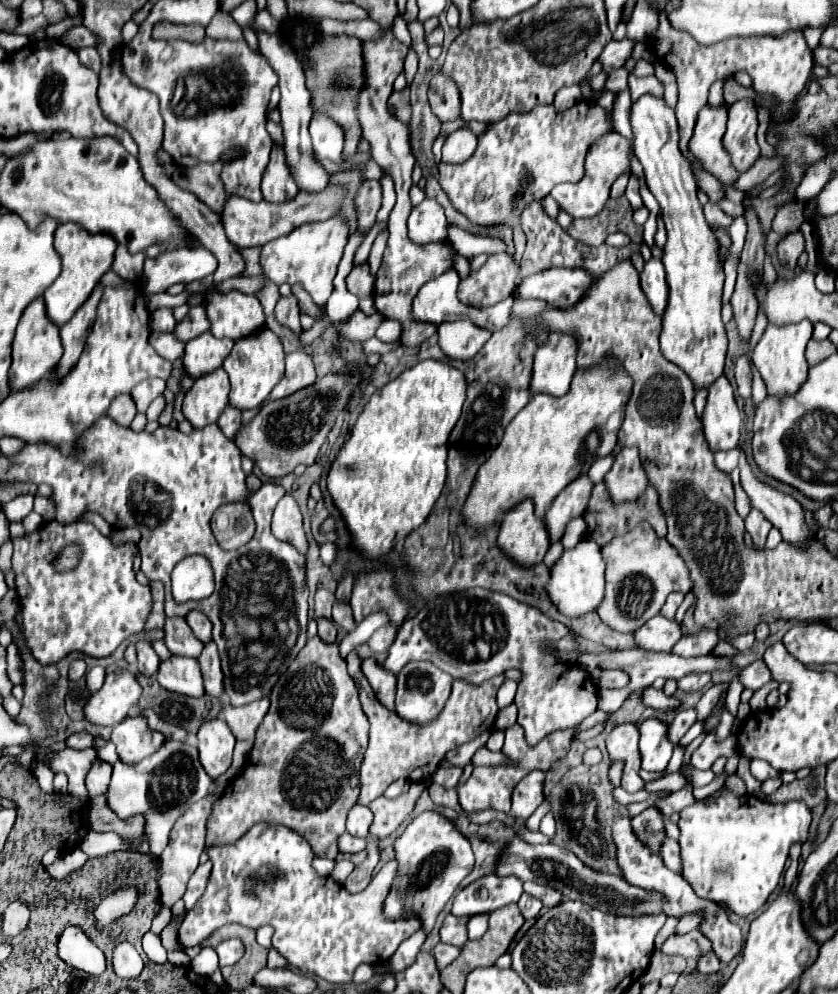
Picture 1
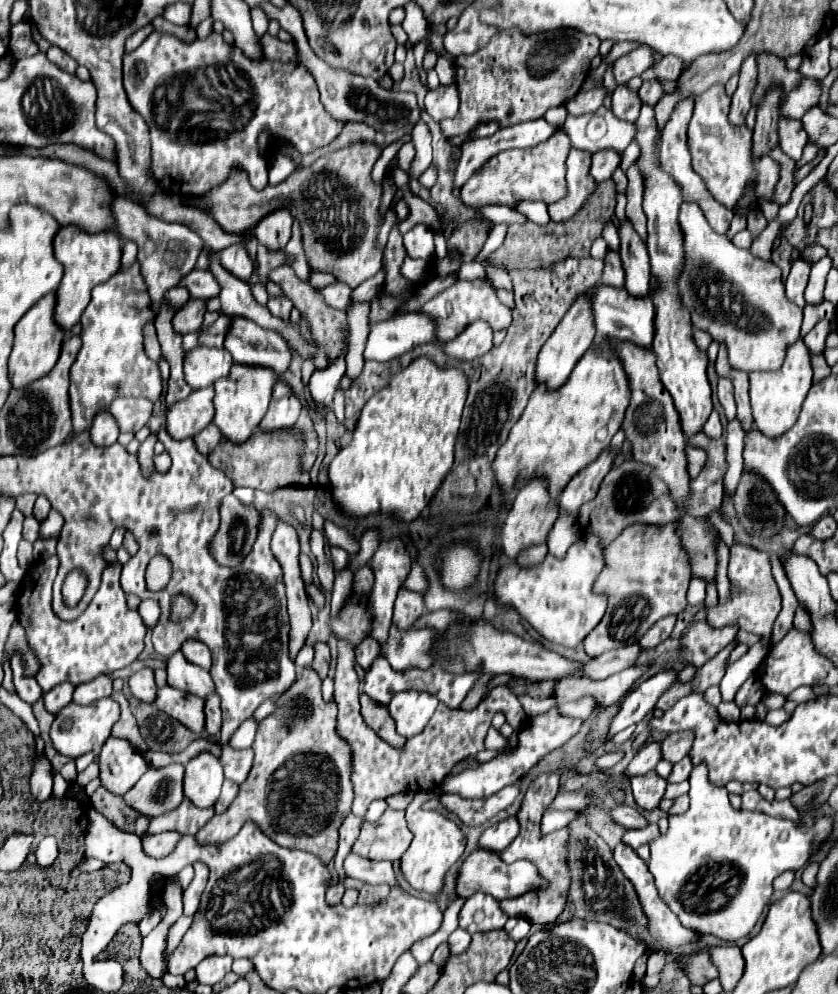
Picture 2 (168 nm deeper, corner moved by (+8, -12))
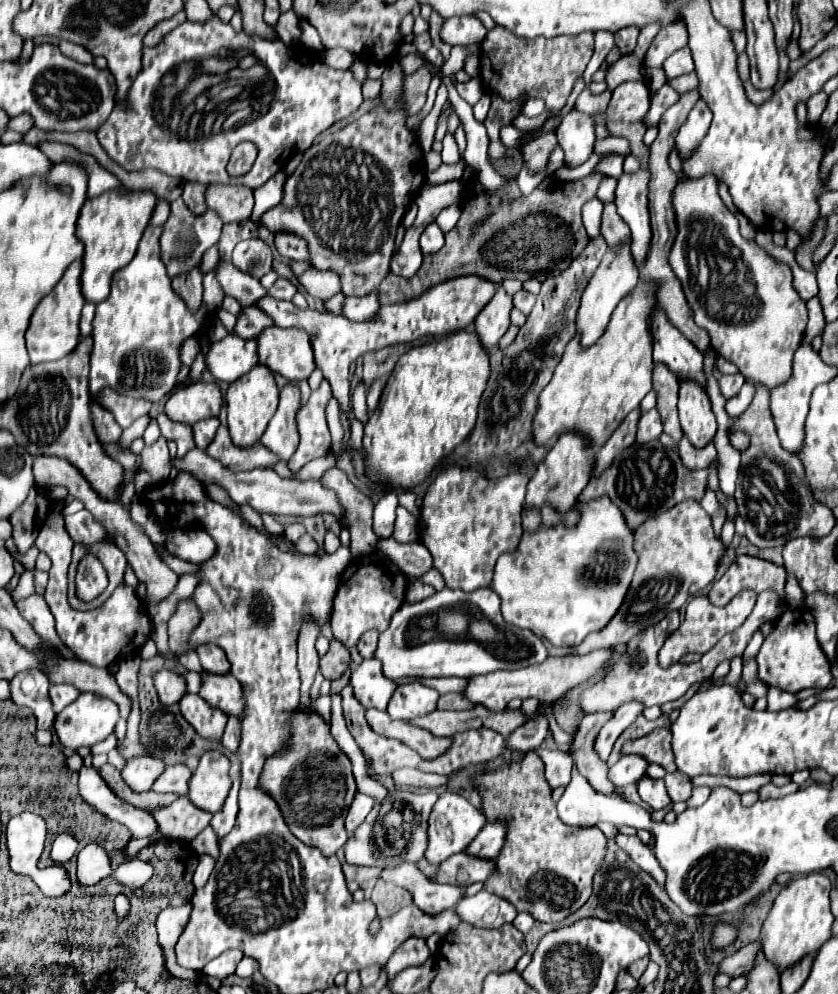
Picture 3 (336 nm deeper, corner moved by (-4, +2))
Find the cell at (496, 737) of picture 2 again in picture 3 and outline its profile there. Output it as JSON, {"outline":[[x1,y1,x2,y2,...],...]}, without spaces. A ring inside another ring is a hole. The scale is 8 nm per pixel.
{"outline":[[596,650,586,656,564,656,564,658,546,658,538,666,528,666,522,670,496,670,484,676,470,676,466,690,462,692,472,704,478,702,486,706,492,712,502,712,506,704,512,698,537,698,540,701,552,702,566,690,574,688,576,684,588,680,596,672,602,672,606,668,606,662,610,662,612,652,610,650]]}

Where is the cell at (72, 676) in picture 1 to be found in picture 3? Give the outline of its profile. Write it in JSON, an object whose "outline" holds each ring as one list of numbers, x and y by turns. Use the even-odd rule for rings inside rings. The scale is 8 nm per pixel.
{"outline":[[52,684,50,694,52,694,54,712,62,712,66,708,66,704,72,704,78,698,80,690,76,686,70,686,70,684]]}

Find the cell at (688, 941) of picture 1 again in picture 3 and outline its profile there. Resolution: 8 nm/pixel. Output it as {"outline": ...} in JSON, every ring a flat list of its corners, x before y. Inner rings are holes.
{"outline":[[756,940,756,942,748,944,748,946,740,948,734,956,730,956,730,958,726,958,726,960,722,962,720,972,730,974,732,978,742,976,742,974,744,974,744,976,746,976,746,974,750,974,750,970,754,968,756,952,758,952,760,948,762,948,762,940]]}

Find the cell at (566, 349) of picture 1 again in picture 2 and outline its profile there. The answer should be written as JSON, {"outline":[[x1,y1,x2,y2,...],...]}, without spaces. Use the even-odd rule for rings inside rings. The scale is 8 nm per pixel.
{"outline":[[580,296,564,314,560,324,554,328,550,340,546,340,546,344,542,346,536,360,536,384,544,384,548,390,560,388,568,380,570,372,574,370,582,354,592,346,594,338,596,338,596,328,594,324,590,324,590,308,586,308,586,296]]}

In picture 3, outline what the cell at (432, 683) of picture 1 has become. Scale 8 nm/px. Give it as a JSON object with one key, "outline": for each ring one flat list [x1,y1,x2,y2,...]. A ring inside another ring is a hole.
{"outline":[[406,682,406,684,398,684,386,712,390,714,392,720,412,720,418,718,422,714,428,714,432,710,436,710,436,702,438,702,440,694,420,682]]}

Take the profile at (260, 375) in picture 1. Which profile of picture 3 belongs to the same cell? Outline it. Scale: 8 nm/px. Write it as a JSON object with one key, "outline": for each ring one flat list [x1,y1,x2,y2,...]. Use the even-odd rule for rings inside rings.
{"outline":[[258,364,254,370,250,370,250,374,238,378,238,382,230,384,230,388,226,392,226,408,228,408,228,432,230,432,234,446,238,446,238,448,254,446,262,438,268,422,272,420,276,406,278,406,276,382,274,382,274,376,270,374,270,370,266,370,266,366,262,366,262,364]]}

